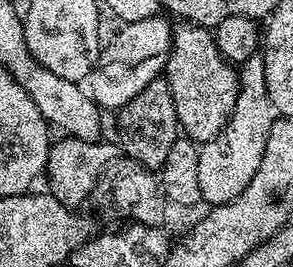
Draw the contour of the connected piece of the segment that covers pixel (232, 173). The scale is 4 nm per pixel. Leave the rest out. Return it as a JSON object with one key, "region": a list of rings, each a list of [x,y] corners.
{"region":[[[262,53],[255,54],[248,62],[242,63],[239,75],[239,95],[233,112],[227,122],[210,140],[198,147],[197,184],[201,199],[212,206],[237,200],[249,180],[261,168],[261,156],[265,156],[265,140],[269,140],[269,128],[273,128],[277,111],[271,104],[271,97],[265,84],[265,64]]]}

